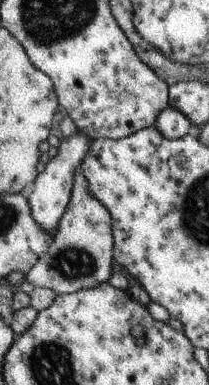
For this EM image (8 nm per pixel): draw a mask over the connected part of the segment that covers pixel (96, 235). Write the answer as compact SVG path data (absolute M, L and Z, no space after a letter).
M78 171L73 182L72 200L58 225L55 240L48 254L27 272L26 280L36 288L45 287L57 295L77 293L108 282L112 272L112 248L115 248L112 231L110 211L89 191L89 182Z

